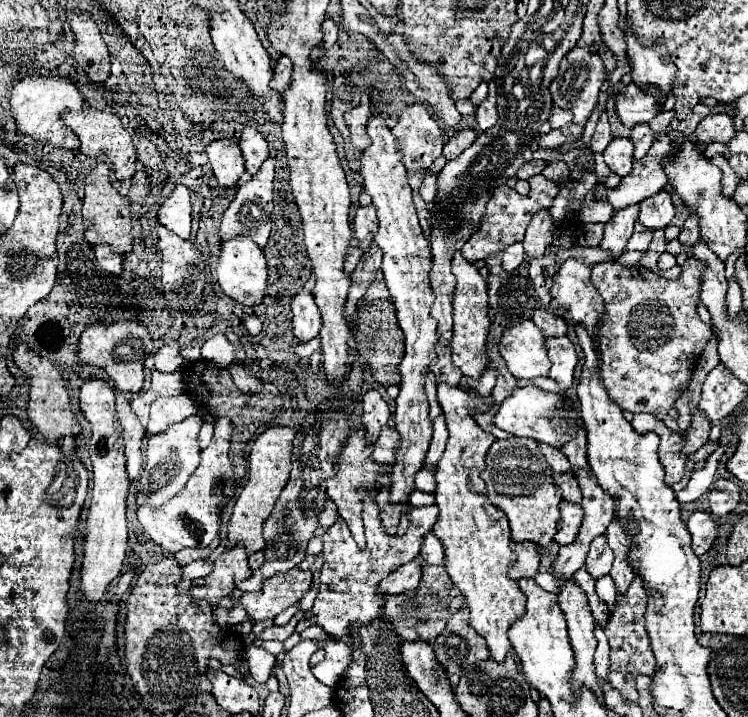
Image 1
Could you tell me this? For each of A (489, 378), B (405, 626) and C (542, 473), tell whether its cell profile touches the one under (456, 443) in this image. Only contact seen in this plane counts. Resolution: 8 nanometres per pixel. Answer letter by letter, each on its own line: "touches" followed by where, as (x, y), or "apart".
A: touches (479, 392)
B: touches (455, 584)
C: touches (489, 497)

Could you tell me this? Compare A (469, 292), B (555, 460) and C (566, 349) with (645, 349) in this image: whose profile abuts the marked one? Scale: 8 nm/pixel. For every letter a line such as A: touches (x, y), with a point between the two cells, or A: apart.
A: apart
B: apart
C: apart

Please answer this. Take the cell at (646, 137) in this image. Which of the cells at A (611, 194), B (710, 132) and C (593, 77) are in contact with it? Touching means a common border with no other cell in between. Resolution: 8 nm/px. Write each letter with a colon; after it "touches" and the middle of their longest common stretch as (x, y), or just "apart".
A: touches (647, 151)
B: apart
C: apart

